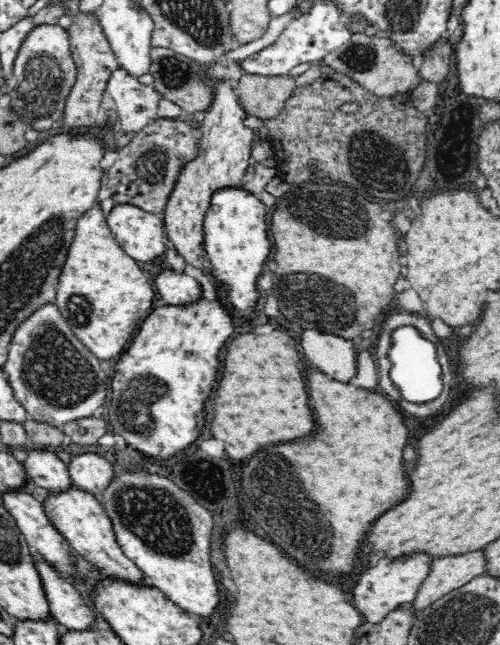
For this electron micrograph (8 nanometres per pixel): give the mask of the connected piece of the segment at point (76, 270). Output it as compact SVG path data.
M100 201L95 203L90 210L86 210L78 219L74 235L74 242L68 250L68 258L64 270L58 278L56 302L66 318L72 332L82 340L82 344L94 356L103 360L118 358L127 349L131 340L136 336L136 328L152 313L154 300L154 286L151 278L138 266L130 256L119 246L107 223L107 217L99 207Z

